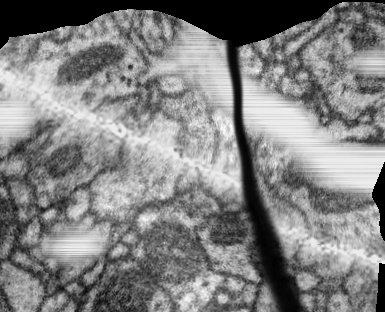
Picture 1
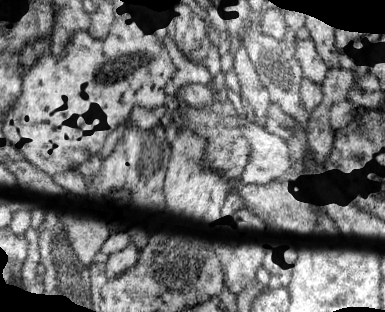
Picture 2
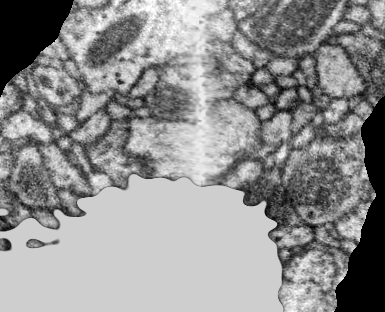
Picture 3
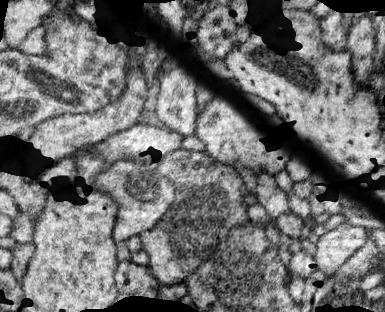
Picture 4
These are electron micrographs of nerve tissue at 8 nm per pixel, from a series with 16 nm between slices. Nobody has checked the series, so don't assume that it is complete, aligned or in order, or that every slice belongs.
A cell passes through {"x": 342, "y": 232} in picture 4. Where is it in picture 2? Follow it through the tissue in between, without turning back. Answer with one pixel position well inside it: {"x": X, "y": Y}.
{"x": 87, "y": 235}

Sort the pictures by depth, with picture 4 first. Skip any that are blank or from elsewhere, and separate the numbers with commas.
4, 3, 1, 2

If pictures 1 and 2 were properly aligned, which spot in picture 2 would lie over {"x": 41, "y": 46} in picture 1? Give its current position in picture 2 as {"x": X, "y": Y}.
{"x": 79, "y": 40}

